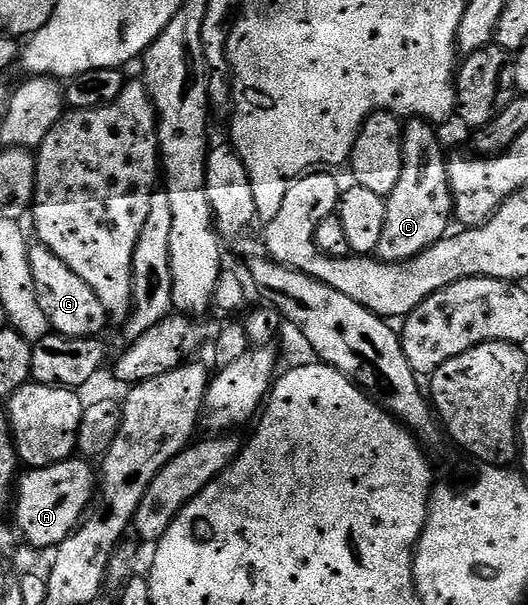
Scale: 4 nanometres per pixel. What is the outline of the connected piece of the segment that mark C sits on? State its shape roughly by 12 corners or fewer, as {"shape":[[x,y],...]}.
{"shape":[[427,119],[403,131],[401,180],[374,256],[412,261],[448,236],[448,154]]}

